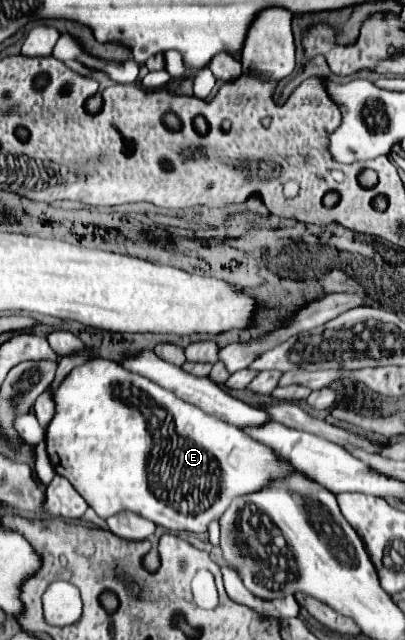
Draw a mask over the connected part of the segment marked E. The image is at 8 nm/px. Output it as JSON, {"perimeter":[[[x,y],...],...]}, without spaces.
{"perimeter":[[[89,359],[75,367],[59,389],[53,391],[53,399],[57,413],[45,437],[49,459],[57,475],[69,479],[101,519],[131,511],[171,531],[203,533],[207,523],[221,517],[235,497],[261,491],[295,471],[289,461],[249,437],[243,429],[207,415],[199,407],[185,403],[175,393],[143,375],[127,371],[115,361]]]}

